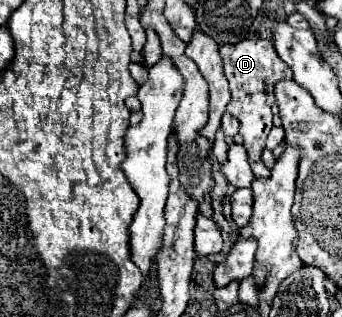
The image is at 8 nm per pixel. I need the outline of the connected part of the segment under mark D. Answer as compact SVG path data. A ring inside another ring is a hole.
M245 39L235 45L221 45L223 69L231 89L231 101L227 111L239 119L239 135L249 153L249 165L255 177L269 177L269 169L261 163L261 151L265 149L265 139L271 131L271 105L275 103L273 85L281 79L289 79L289 67L279 59L275 47L267 39Z

